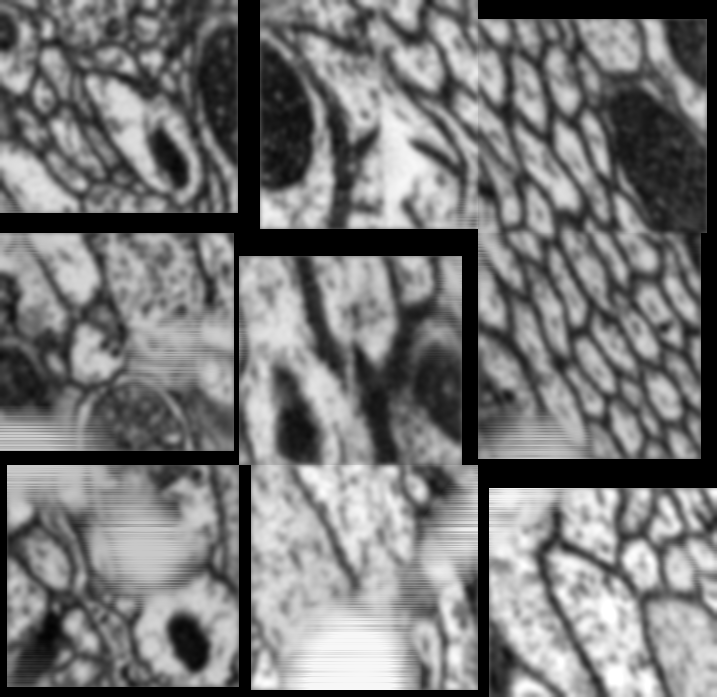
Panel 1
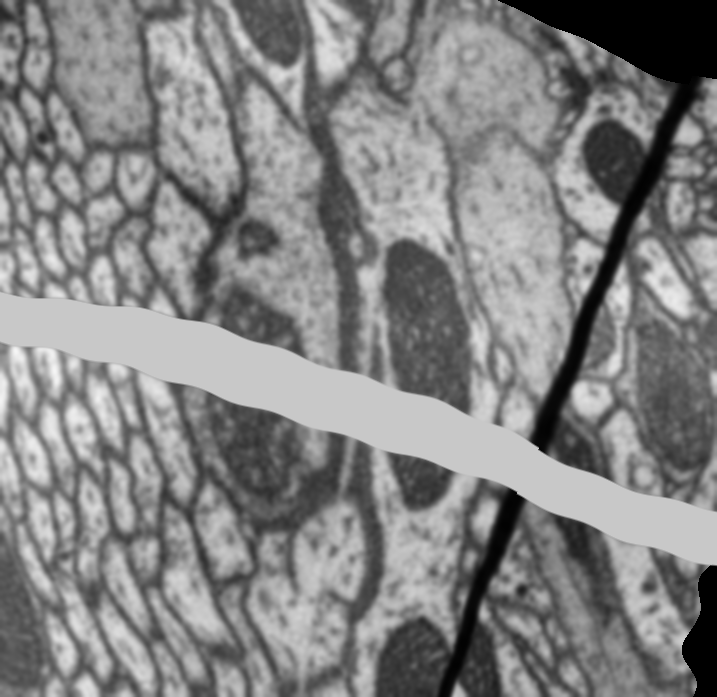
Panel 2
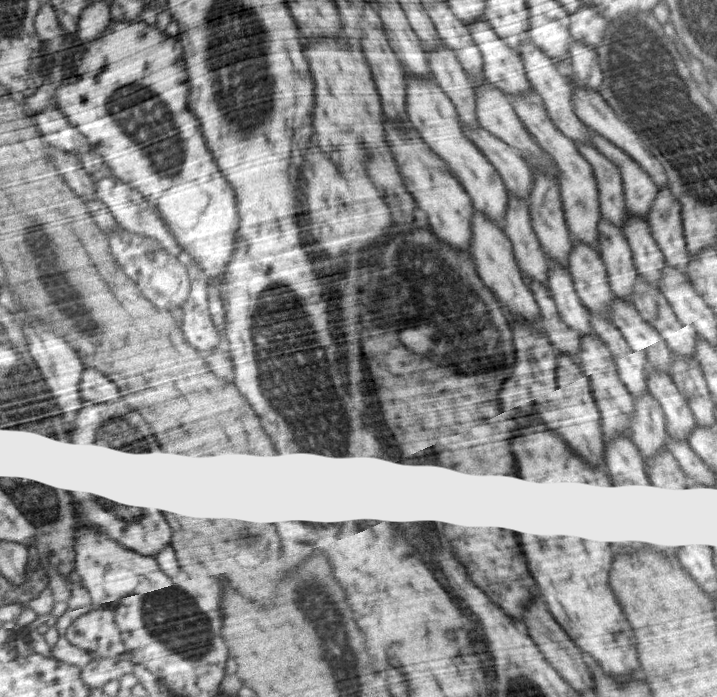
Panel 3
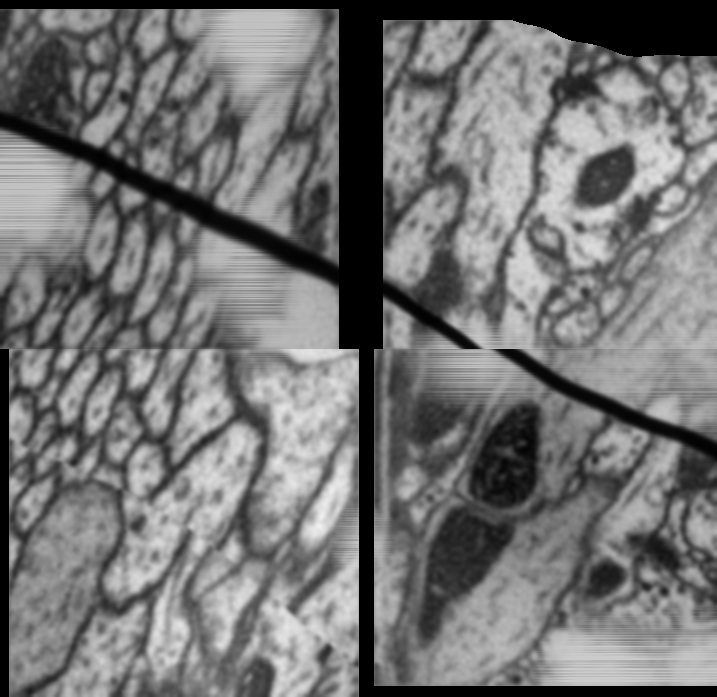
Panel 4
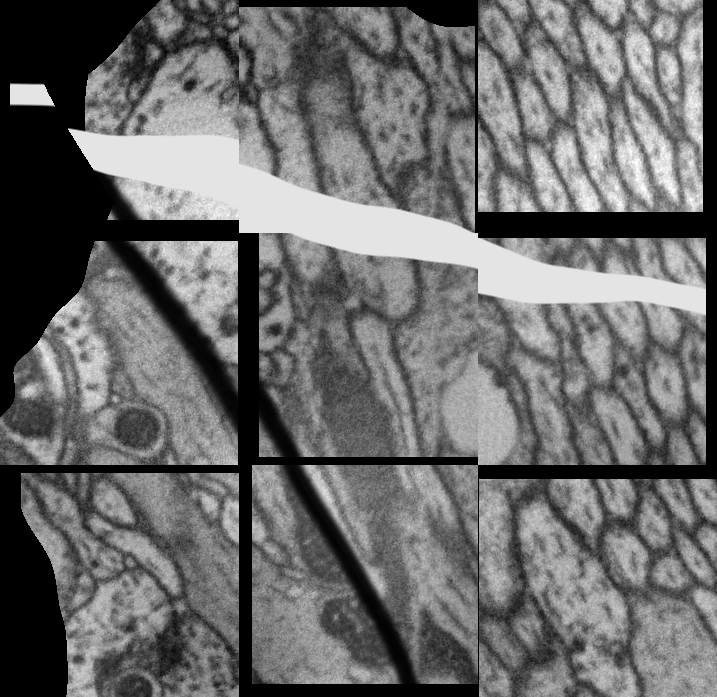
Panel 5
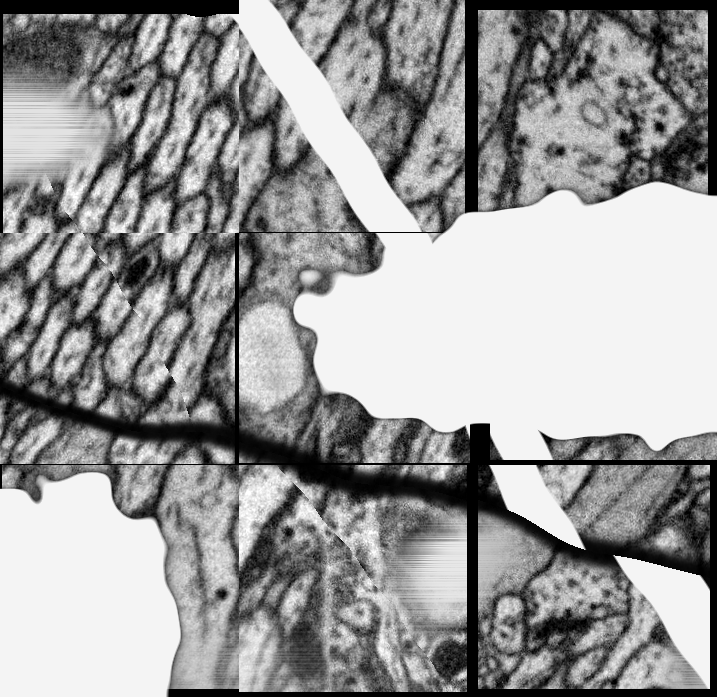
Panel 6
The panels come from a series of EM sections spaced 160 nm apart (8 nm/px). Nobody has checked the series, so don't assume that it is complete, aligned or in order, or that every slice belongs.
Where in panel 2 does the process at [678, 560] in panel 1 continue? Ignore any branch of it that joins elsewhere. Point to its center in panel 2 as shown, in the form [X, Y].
[96, 172]

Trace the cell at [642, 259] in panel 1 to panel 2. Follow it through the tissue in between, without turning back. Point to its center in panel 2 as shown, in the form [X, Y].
[37, 517]

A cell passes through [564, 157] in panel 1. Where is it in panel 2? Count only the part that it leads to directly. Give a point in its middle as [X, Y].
[74, 609]

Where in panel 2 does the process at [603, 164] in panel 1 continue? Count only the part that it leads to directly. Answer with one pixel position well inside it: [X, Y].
[64, 655]

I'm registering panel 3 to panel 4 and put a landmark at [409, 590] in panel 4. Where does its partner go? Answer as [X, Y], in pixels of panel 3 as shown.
[356, 609]

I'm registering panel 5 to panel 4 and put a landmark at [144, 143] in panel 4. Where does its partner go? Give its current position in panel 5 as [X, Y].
[614, 141]

